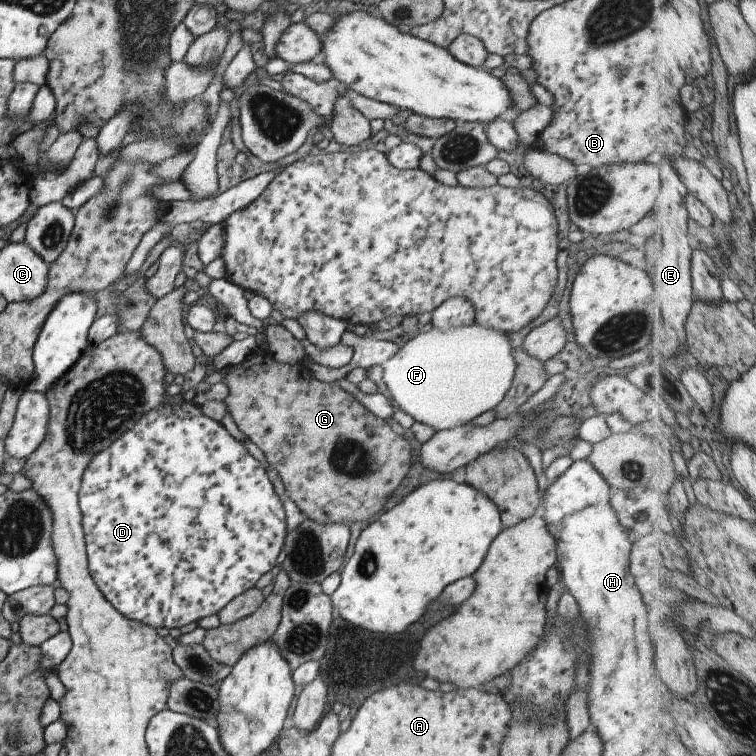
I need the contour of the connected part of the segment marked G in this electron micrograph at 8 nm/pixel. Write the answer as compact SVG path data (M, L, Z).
M255 348L241 362L223 371L225 374L223 374L224 378L221 382L229 388L227 396L223 399L225 412L229 414L237 428L246 436L246 439L255 444L262 452L265 463L276 471L283 485L284 496L287 496L297 506L299 512L305 518L309 518L317 524L345 523L349 525L352 522L365 522L365 520L369 520L371 516L375 516L377 512L383 510L387 498L393 494L393 490L399 486L401 478L409 470L407 460L411 460L411 446L407 446L407 440L401 436L401 432L396 427L392 427L390 421L377 418L371 412L368 412L357 402L357 398L353 398L349 392L341 390L335 381L325 383L313 378L304 363L289 366L288 364L275 362L271 355L263 349Z

